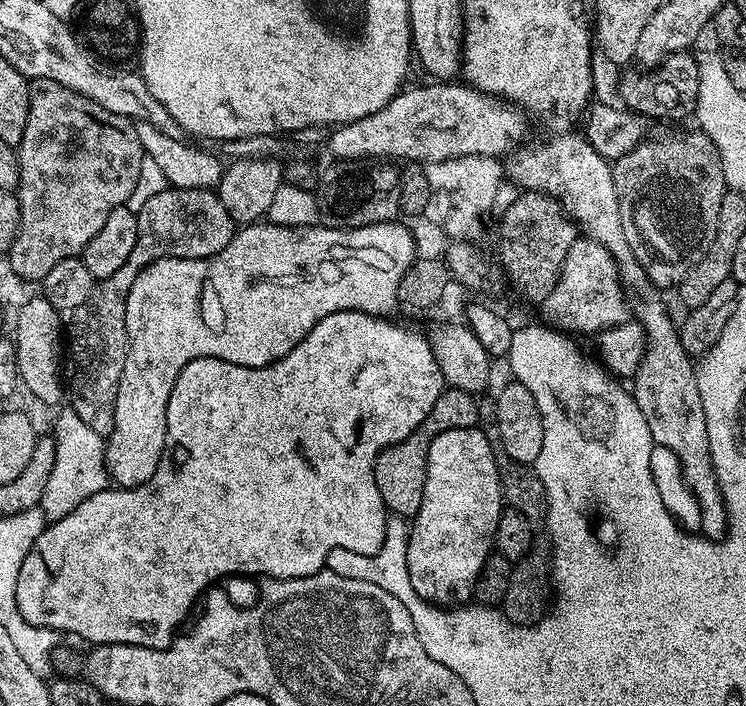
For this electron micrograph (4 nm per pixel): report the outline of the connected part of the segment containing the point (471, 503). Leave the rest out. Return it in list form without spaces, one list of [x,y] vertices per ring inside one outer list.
[[[478,427],[446,430],[438,434],[438,438],[430,442],[422,506],[416,511],[407,533],[406,566],[412,589],[423,600],[437,606],[463,606],[469,603],[473,599],[476,579],[480,577],[482,566],[494,551],[496,527],[501,511],[502,493],[498,466],[485,435]]]

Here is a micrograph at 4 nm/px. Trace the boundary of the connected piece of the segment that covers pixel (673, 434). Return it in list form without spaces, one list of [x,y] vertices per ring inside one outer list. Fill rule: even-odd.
[[[644,300],[640,305],[635,305],[634,308],[634,316],[638,323],[641,324],[644,328],[644,338],[645,338],[645,346],[644,353],[642,354],[642,362],[638,366],[638,370],[636,371],[636,375],[630,384],[630,391],[632,397],[638,402],[638,406],[642,410],[642,414],[646,418],[646,426],[650,426],[650,434],[652,435],[652,443],[653,445],[660,446],[660,444],[665,444],[668,447],[667,451],[671,454],[682,456],[684,463],[681,464],[679,470],[680,473],[686,474],[689,478],[688,486],[690,486],[690,490],[694,492],[694,495],[698,498],[699,505],[701,507],[702,514],[702,524],[700,528],[700,532],[703,533],[705,537],[709,540],[719,540],[721,537],[725,535],[727,526],[728,526],[728,509],[724,506],[724,496],[720,493],[720,487],[718,486],[718,478],[714,474],[714,470],[712,469],[712,459],[710,458],[710,450],[708,449],[708,431],[706,430],[706,414],[702,410],[702,394],[698,394],[698,382],[696,381],[696,373],[694,371],[694,362],[693,359],[689,356],[688,353],[683,349],[682,342],[680,341],[680,334],[677,328],[677,325],[672,325],[672,320],[670,317],[664,313],[664,304],[660,300]]]

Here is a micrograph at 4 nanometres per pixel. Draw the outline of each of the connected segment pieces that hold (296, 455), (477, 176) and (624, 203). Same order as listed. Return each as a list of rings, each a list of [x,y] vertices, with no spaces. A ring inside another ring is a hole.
[[[365,312],[330,314],[330,318],[322,318],[322,322],[318,322],[318,326],[314,326],[314,330],[310,330],[310,334],[306,334],[306,338],[302,338],[302,342],[298,342],[298,346],[294,346],[294,350],[290,350],[290,354],[286,354],[280,360],[275,360],[274,363],[267,364],[261,368],[238,366],[234,362],[223,360],[222,358],[194,358],[194,362],[190,362],[181,370],[178,374],[178,382],[174,382],[174,390],[170,390],[170,402],[166,410],[166,442],[162,450],[162,458],[158,462],[158,470],[154,470],[154,478],[150,478],[150,482],[146,482],[137,488],[109,486],[103,492],[86,498],[86,502],[74,506],[74,510],[70,510],[70,514],[66,514],[66,518],[51,521],[38,534],[37,540],[34,541],[33,546],[22,562],[22,566],[18,570],[16,601],[18,602],[18,610],[22,614],[22,618],[26,618],[26,622],[30,622],[30,626],[49,628],[49,630],[57,634],[69,632],[70,635],[77,636],[80,640],[85,640],[88,646],[95,646],[97,644],[129,644],[130,646],[146,646],[147,648],[167,648],[177,635],[178,629],[176,627],[187,618],[188,611],[192,608],[192,603],[196,599],[197,603],[201,599],[202,593],[205,590],[211,589],[217,582],[220,582],[223,576],[260,576],[259,578],[289,580],[290,578],[302,578],[303,576],[325,571],[330,550],[335,548],[354,550],[354,554],[362,554],[363,556],[376,556],[380,553],[384,549],[384,539],[386,538],[390,516],[382,502],[382,494],[378,494],[378,482],[374,482],[376,455],[378,455],[381,448],[389,448],[391,444],[397,444],[402,438],[409,436],[426,418],[426,414],[430,414],[434,402],[438,402],[438,398],[446,387],[442,370],[434,358],[431,339],[425,333],[423,336],[416,328],[403,328],[402,325],[395,324],[394,321],[395,319],[392,318],[371,316]]]
[[[459,156],[453,160],[443,160],[428,164],[426,171],[430,178],[430,202],[424,216],[432,224],[437,224],[452,238],[464,238],[480,224],[484,211],[496,200],[500,192],[500,179],[506,176],[501,161],[495,156]]]
[[[693,130],[673,140],[645,139],[630,154],[612,164],[612,177],[622,210],[622,230],[634,258],[643,266],[644,275],[660,288],[679,285],[680,279],[706,254],[718,230],[718,210],[726,191],[722,162],[714,142],[705,132]]]

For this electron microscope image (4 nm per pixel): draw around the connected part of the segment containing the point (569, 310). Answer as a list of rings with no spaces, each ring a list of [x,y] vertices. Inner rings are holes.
[[[578,238],[574,246],[570,246],[558,282],[543,300],[542,308],[557,329],[599,334],[606,328],[629,323],[630,304],[628,308],[624,292],[626,288],[620,283],[620,271],[610,250],[593,240]]]

